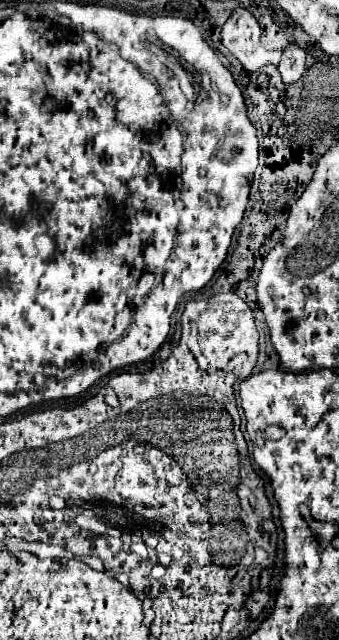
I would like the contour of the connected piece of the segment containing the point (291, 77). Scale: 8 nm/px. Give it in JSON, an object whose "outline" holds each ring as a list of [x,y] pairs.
{"outline":[[[289,44],[283,50],[281,62],[279,62],[279,72],[285,84],[293,84],[303,76],[305,70],[305,50],[297,44]]]}

